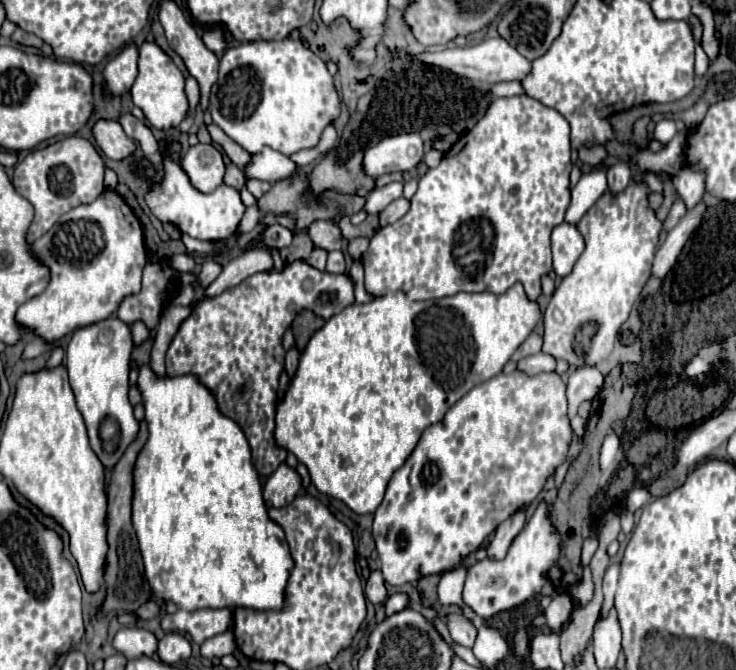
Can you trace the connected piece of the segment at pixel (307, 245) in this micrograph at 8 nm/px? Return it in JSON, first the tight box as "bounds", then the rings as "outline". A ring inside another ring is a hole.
{"bounds":[281,233,313,263],"outline":[[[295,233],[293,243],[287,249],[281,249],[281,257],[285,263],[293,261],[293,259],[307,259],[309,253],[313,251],[313,241],[309,239],[307,233]]]}

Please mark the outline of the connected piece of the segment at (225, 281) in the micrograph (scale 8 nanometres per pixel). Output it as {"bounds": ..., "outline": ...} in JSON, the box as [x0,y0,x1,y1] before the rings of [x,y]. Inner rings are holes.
{"bounds":[203,251,273,297],"outline":[[[243,251],[239,257],[231,259],[223,271],[219,273],[219,277],[209,283],[203,291],[203,297],[215,297],[219,293],[223,293],[225,289],[231,289],[235,285],[239,285],[243,279],[251,277],[251,273],[263,271],[263,269],[271,269],[273,267],[273,259],[269,251]]]}

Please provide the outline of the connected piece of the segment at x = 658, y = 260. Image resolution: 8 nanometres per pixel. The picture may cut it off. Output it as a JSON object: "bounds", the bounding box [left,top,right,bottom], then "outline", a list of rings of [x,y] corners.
{"bounds":[653,199,707,277],"outline":[[[701,199],[693,209],[687,209],[687,213],[679,219],[679,223],[667,233],[667,237],[661,243],[661,247],[659,247],[657,255],[655,255],[655,261],[653,261],[653,277],[665,277],[667,275],[667,271],[677,261],[683,245],[687,243],[691,233],[701,223],[705,211],[707,211],[707,205]]]}

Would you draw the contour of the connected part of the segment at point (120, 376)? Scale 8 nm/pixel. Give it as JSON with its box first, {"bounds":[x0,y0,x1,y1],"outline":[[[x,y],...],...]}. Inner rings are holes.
{"bounds":[65,315,139,469],"outline":[[[111,315],[109,319],[103,319],[99,323],[77,329],[73,333],[67,353],[65,353],[69,383],[75,393],[77,407],[87,425],[91,449],[95,451],[95,455],[107,469],[113,469],[119,463],[125,449],[135,441],[135,437],[139,433],[139,423],[133,417],[133,407],[127,399],[131,351],[133,351],[133,341],[131,341],[129,327],[123,321],[119,321],[117,315]],[[107,417],[115,419],[121,429],[121,441],[119,441],[119,447],[115,453],[107,453],[99,439],[99,427],[101,427],[103,419],[107,419]]]}

